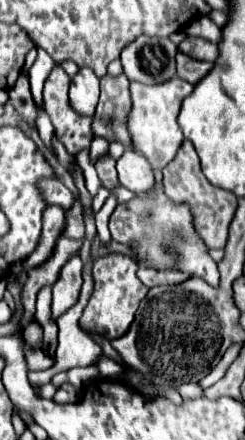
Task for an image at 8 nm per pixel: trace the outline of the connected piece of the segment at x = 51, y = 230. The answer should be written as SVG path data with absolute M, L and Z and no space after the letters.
M51 204L43 210L43 232L41 232L41 238L39 238L39 244L35 248L35 252L27 258L25 262L25 270L45 262L51 252L53 252L53 246L55 246L55 240L59 238L61 230L65 226L65 216L63 216L63 208L59 208L57 204Z

